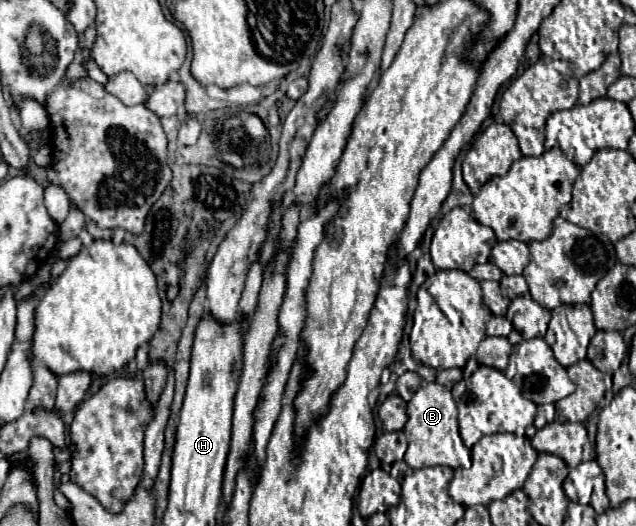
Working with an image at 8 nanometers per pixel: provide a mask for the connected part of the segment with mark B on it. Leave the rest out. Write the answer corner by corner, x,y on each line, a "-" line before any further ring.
431,382
421,386
415,396
407,404
407,424
403,428
409,448
404,455
404,461
411,468
425,468
425,466
449,466
449,468
471,467
471,452
463,444
459,434
458,410
451,398
451,390
445,386

